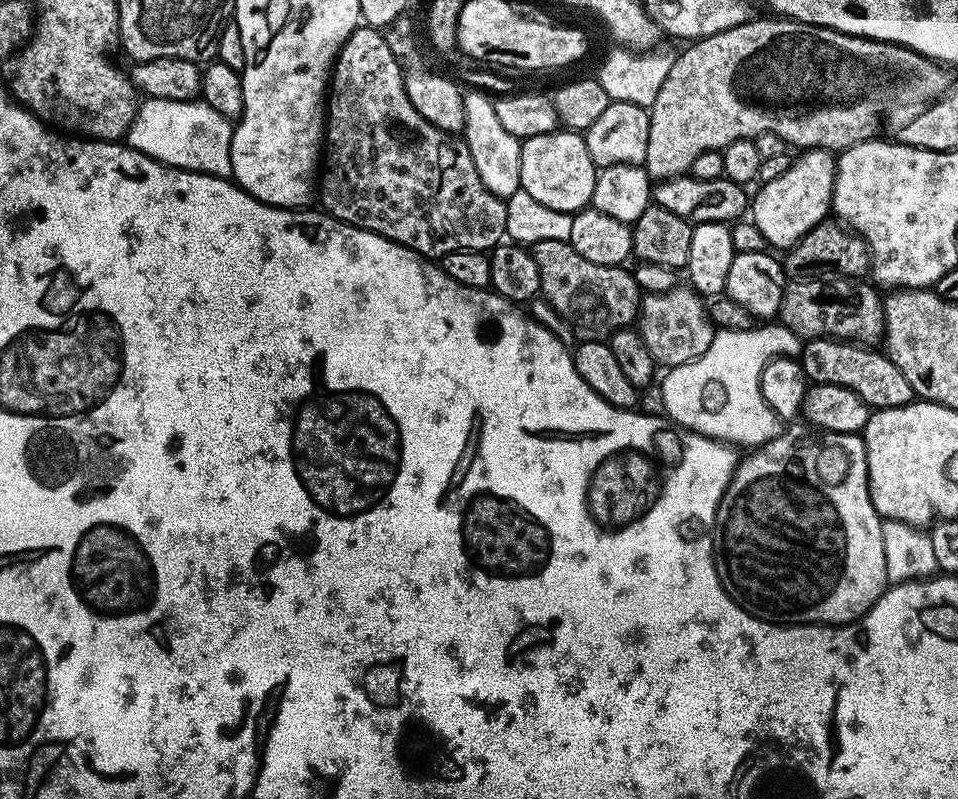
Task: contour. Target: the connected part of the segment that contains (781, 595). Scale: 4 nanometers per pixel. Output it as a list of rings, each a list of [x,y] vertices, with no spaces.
[[[804,422],[787,425],[786,430],[781,431],[778,438],[774,438],[768,444],[761,444],[755,449],[753,456],[743,457],[742,462],[737,463],[736,473],[732,475],[732,481],[728,483],[728,489],[724,491],[724,497],[716,511],[716,526],[712,529],[712,557],[718,570],[718,578],[726,590],[726,594],[742,610],[746,610],[751,616],[765,620],[771,624],[855,624],[863,621],[864,616],[874,602],[889,587],[886,574],[886,553],[882,551],[882,518],[876,513],[876,508],[870,498],[868,489],[868,463],[866,462],[866,450],[864,449],[864,437],[860,434],[834,434],[810,430]]]

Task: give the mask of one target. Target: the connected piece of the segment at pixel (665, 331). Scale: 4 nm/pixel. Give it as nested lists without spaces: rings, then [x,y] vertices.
[[[680,291],[656,294],[651,299],[644,298],[640,301],[638,330],[646,342],[646,347],[650,349],[650,354],[654,354],[657,365],[664,370],[702,358],[702,354],[710,350],[710,342],[714,342],[717,333],[706,315],[705,301],[695,291]]]

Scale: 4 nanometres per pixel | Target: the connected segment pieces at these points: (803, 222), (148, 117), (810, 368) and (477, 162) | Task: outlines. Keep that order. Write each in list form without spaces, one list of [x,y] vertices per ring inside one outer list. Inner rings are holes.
[[[810,148],[793,159],[784,174],[759,185],[750,200],[750,219],[773,249],[793,248],[814,226],[829,219],[837,157],[827,148]]]
[[[148,98],[137,107],[136,117],[128,128],[126,143],[129,148],[146,154],[159,164],[228,178],[232,175],[232,130],[233,125],[225,116],[199,98],[182,102]]]
[[[810,340],[801,347],[798,357],[800,369],[803,370],[805,377],[813,384],[829,384],[830,386],[846,386],[846,390],[854,390],[862,402],[866,402],[869,409],[879,410],[882,408],[897,408],[912,403],[914,393],[910,382],[902,375],[902,370],[894,366],[892,359],[883,351],[877,350],[872,346],[863,344],[849,344],[842,340]]]
[[[464,92],[464,130],[462,139],[468,144],[470,154],[474,158],[474,166],[478,166],[478,178],[495,196],[509,198],[515,192],[521,191],[520,171],[522,170],[522,154],[520,145],[522,141],[510,130],[502,127],[498,119],[496,105],[493,97],[488,97],[484,92]]]

